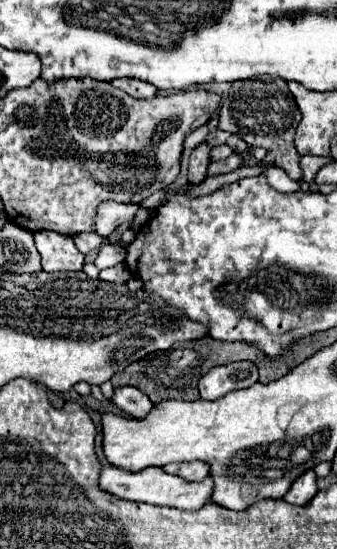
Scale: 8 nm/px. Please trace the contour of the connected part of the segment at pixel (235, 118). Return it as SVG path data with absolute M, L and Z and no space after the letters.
M282 78L232 82L230 96L222 104L218 122L220 130L238 134L248 146L268 148L270 154L266 156L266 162L272 162L282 170L286 170L292 180L302 180L302 170L298 166L300 154L294 148L294 134L298 124L300 124L300 110L294 102L294 96L288 90L286 80Z

